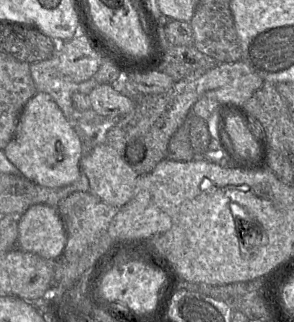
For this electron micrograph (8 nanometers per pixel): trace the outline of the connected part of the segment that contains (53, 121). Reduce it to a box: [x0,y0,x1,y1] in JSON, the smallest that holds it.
[3,92,83,188]

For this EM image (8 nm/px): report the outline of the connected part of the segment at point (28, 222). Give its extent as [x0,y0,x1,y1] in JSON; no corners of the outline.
[18,204,66,260]

